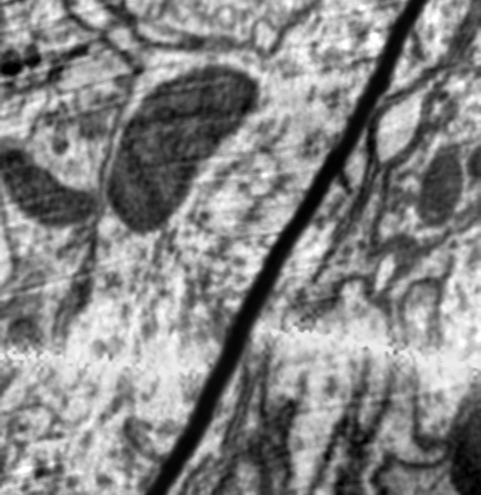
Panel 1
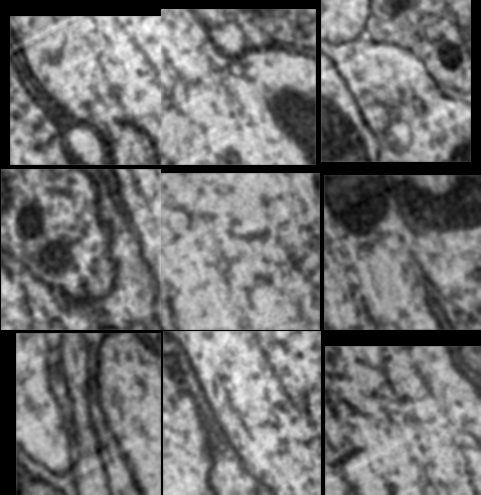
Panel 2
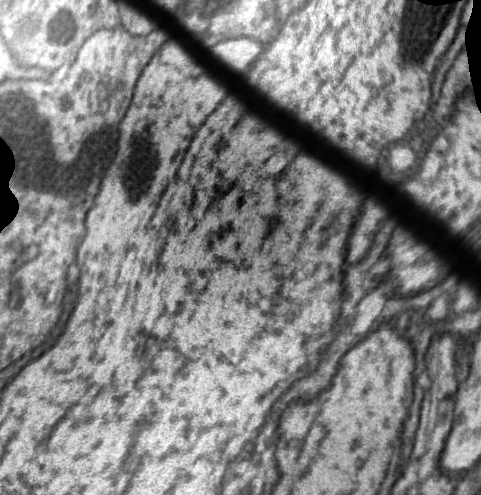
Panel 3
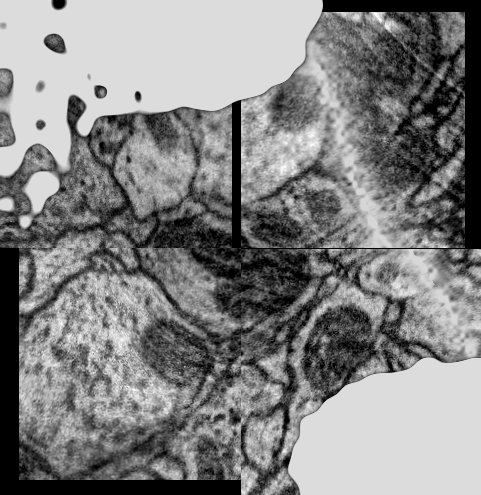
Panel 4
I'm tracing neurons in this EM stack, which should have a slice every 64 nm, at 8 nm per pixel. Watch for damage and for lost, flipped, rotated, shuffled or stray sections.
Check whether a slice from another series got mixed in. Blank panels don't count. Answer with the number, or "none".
4

